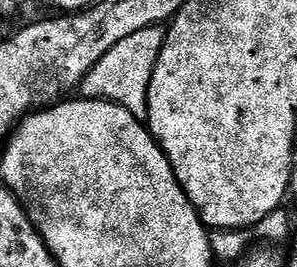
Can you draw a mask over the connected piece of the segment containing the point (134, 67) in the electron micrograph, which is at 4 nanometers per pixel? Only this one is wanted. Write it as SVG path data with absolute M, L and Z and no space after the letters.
M162 26L146 27L133 33L133 37L125 37L125 41L113 45L113 49L109 49L109 53L105 53L105 57L101 57L101 61L97 61L97 65L83 78L82 94L88 99L106 99L109 103L117 103L137 117L146 116L147 90L163 48L164 34Z

